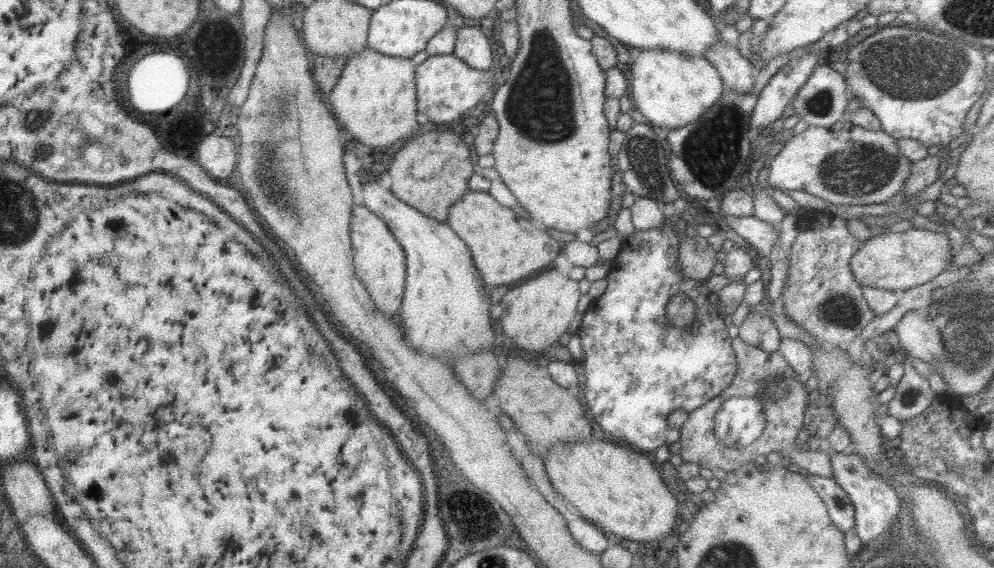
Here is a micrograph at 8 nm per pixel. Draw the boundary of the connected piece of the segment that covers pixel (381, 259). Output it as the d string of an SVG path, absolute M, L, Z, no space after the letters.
M357 204L352 207L350 219L350 242L354 254L354 272L370 293L370 299L380 313L391 316L399 312L406 280L406 258L401 244L394 238L386 222L374 212Z

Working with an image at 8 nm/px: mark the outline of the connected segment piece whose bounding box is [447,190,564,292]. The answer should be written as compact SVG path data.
M466 191L448 209L447 223L470 249L474 266L489 292L496 286L508 286L524 278L528 280L553 268L554 260L564 246L564 242L549 236L534 221L498 204L496 197L487 192Z

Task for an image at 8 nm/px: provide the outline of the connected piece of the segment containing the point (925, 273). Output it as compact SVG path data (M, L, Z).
M912 227L903 232L881 233L868 239L850 257L854 278L862 287L905 292L936 278L952 262L947 233L930 232Z

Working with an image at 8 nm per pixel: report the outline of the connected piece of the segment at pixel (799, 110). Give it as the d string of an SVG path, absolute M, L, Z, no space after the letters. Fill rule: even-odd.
M817 65L793 98L794 115L809 127L828 127L845 119L849 100L844 80L830 65Z

